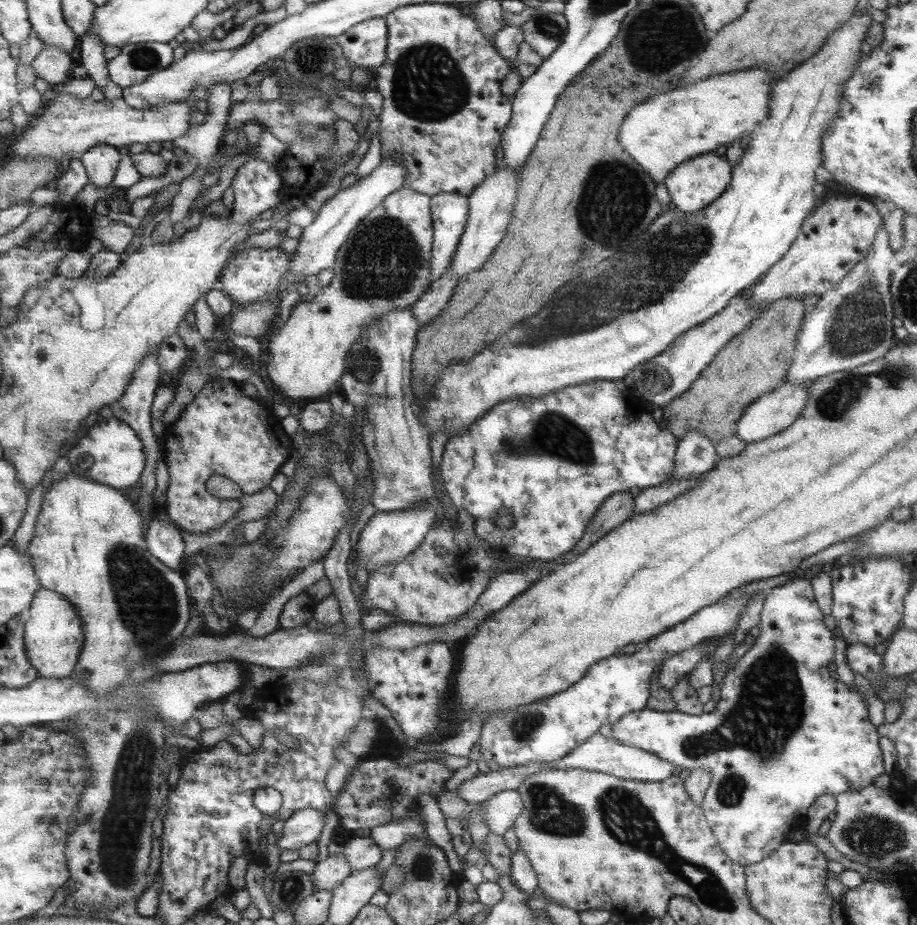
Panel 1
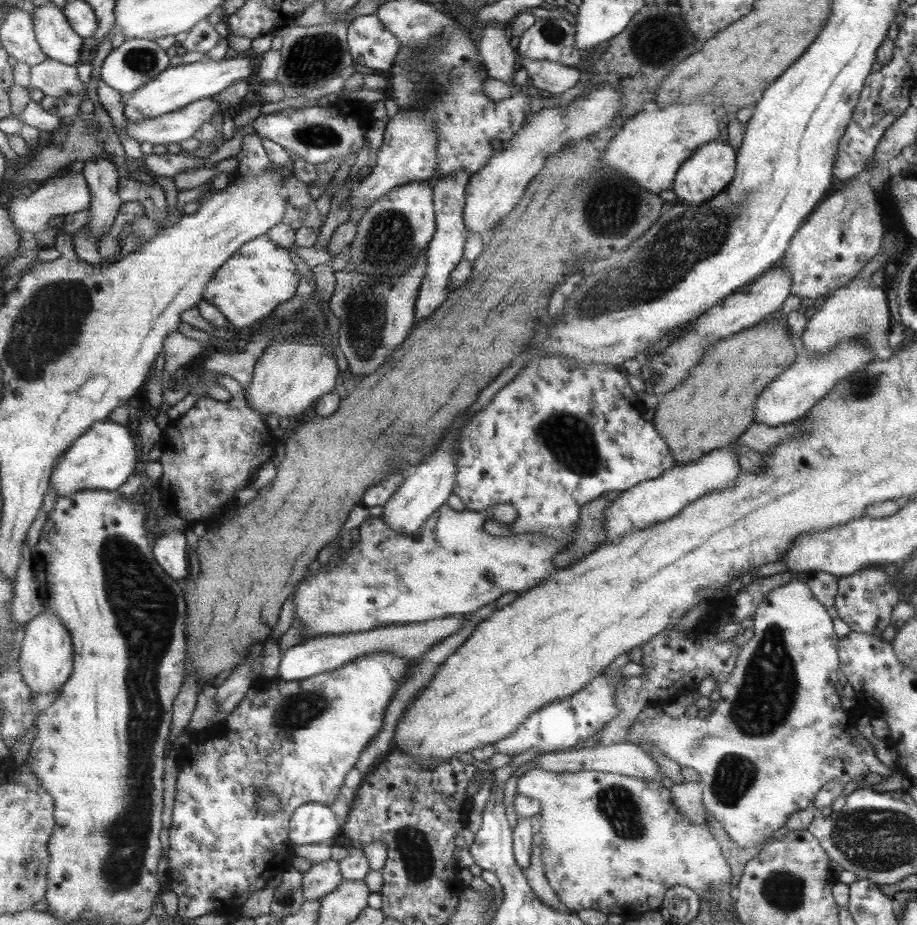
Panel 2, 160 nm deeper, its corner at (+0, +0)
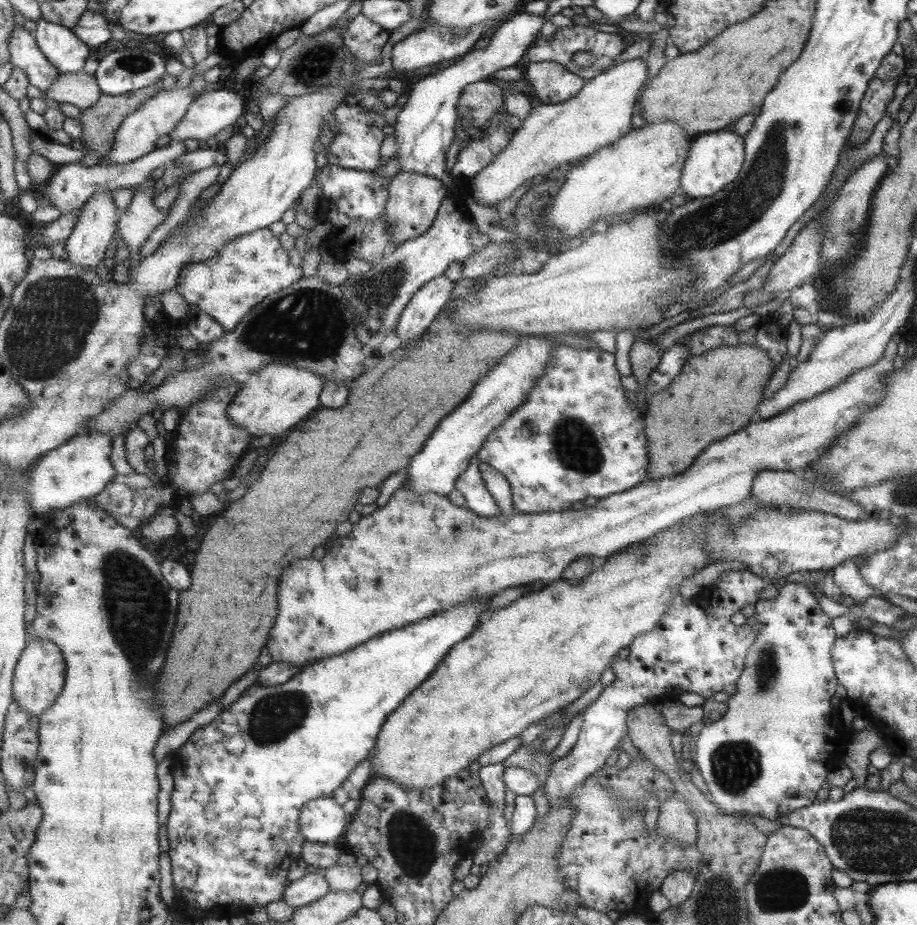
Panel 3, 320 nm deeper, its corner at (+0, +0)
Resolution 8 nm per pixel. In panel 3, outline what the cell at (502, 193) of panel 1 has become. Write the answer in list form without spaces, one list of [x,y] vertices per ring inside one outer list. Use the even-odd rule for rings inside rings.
[[[645,56],[620,62],[585,81],[571,99],[542,104],[531,109],[506,147],[469,181],[469,192],[475,202],[493,207],[511,192],[525,185],[535,174],[545,175],[561,165],[573,164],[625,136],[631,130],[631,110],[637,92],[646,82]]]

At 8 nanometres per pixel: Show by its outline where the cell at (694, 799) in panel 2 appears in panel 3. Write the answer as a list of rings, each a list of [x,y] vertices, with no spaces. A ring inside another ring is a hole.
[[[675,794],[659,806],[655,829],[664,838],[679,840],[681,845],[693,845],[697,836],[694,822],[686,804]]]

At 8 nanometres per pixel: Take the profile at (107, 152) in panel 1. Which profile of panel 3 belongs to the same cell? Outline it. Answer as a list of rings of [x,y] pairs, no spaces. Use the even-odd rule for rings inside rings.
[[[99,191],[93,195],[81,210],[75,230],[66,241],[65,258],[69,258],[69,261],[81,267],[81,270],[95,271],[95,268],[105,260],[105,252],[109,250],[111,243],[116,240],[121,213],[111,199],[110,191]]]

